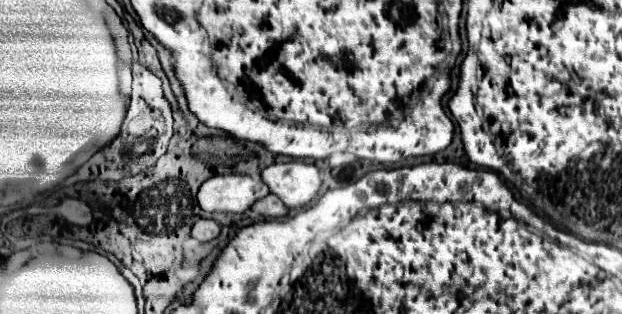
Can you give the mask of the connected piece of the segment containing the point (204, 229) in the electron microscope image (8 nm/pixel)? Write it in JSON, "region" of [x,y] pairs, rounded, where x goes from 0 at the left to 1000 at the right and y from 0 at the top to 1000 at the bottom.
{"region":[[[342,701],[342,713],[310,713],[307,729],[307,752],[325,771],[334,771],[352,752],[355,739],[355,717]]]}

